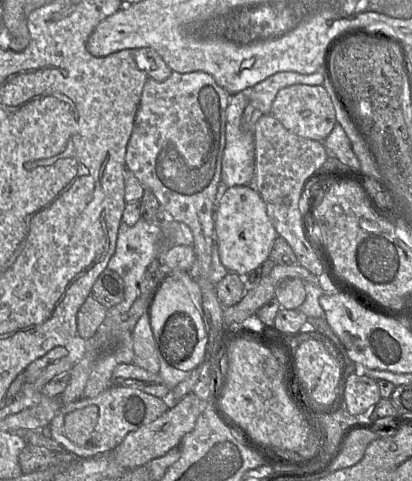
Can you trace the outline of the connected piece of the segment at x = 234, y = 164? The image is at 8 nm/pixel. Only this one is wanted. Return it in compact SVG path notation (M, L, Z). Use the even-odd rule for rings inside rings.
M242 92L230 95L221 175L221 182L228 188L250 186L255 189L254 134L241 129L241 117L248 104L249 99Z

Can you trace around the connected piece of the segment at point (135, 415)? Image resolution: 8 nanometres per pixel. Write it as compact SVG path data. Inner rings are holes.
M110 386L95 398L80 398L63 406L49 424L49 435L67 451L73 453L77 459L92 458L98 454L113 451L130 432L136 431L140 427L156 420L168 409L163 399L148 394L139 388ZM89 404L97 405L100 412L90 440L82 447L74 444L66 437L64 419L68 413Z

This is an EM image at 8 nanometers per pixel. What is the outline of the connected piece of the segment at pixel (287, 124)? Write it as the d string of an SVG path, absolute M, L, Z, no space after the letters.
M295 84L280 89L271 114L291 133L315 141L324 141L337 123L332 101L322 85Z

